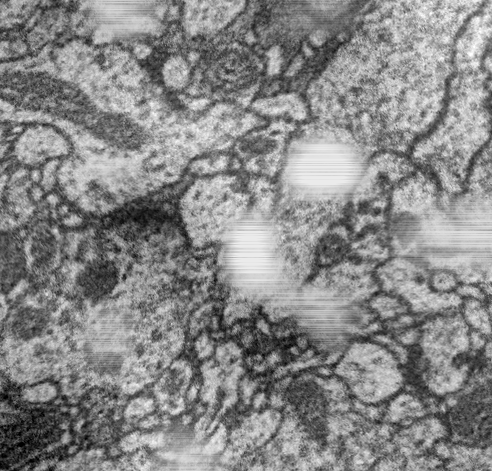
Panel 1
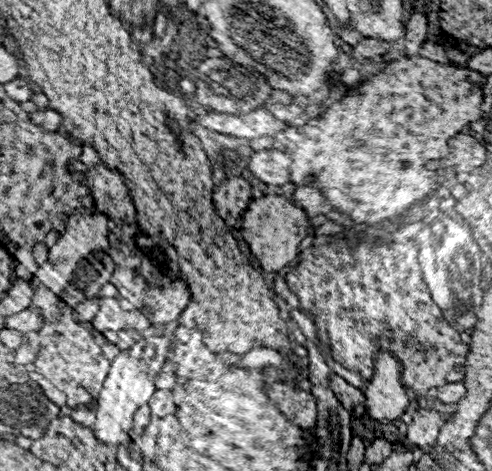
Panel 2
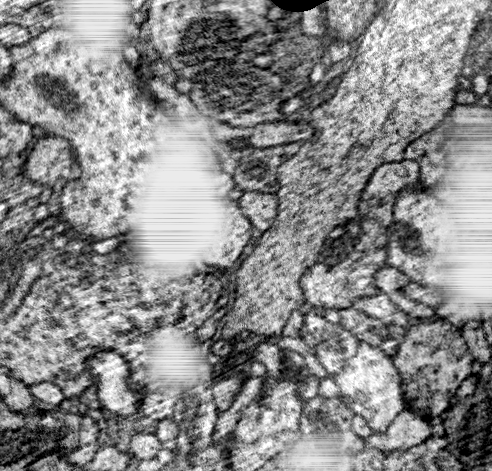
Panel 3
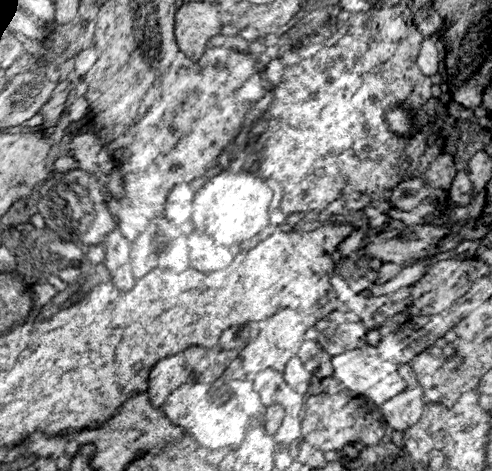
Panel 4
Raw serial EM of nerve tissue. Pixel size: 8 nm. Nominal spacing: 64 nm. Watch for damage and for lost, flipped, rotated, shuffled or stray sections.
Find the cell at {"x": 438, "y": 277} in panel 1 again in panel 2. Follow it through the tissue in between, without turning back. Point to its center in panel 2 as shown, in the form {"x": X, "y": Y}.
{"x": 86, "y": 312}

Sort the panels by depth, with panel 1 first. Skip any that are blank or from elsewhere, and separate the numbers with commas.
1, 4, 3, 2

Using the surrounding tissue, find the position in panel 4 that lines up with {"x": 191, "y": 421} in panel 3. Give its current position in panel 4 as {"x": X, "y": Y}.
{"x": 450, "y": 212}

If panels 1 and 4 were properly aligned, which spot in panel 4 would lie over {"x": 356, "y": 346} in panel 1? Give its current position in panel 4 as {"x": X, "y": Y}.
{"x": 340, "y": 359}

